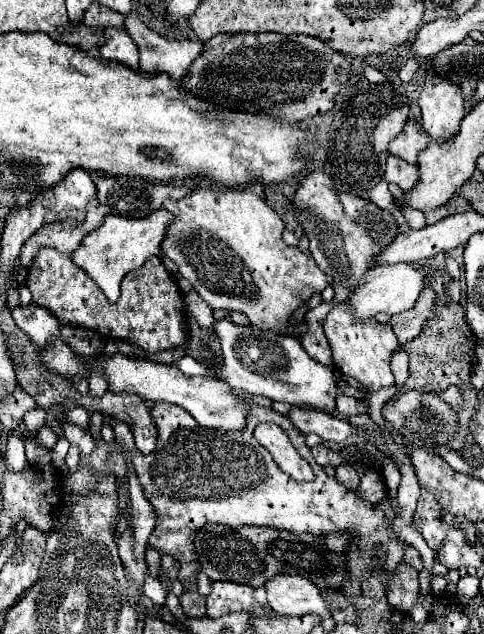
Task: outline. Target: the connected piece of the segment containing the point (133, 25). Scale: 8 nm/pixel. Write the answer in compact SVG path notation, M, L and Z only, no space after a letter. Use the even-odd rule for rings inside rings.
M125 18L127 32L139 50L139 72L141 74L167 74L173 80L181 80L189 70L189 64L201 54L203 44L199 40L175 40L163 38L149 30L139 18Z

